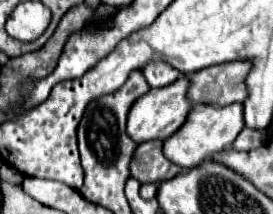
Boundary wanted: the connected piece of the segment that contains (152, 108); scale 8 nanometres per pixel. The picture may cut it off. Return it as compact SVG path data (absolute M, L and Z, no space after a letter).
M180 76L176 82L164 86L164 88L150 88L148 94L140 96L138 102L134 102L134 106L128 112L128 136L136 142L150 142L150 140L166 140L170 138L186 120L188 108L192 106L192 102L186 98L186 90L188 90L188 76Z

